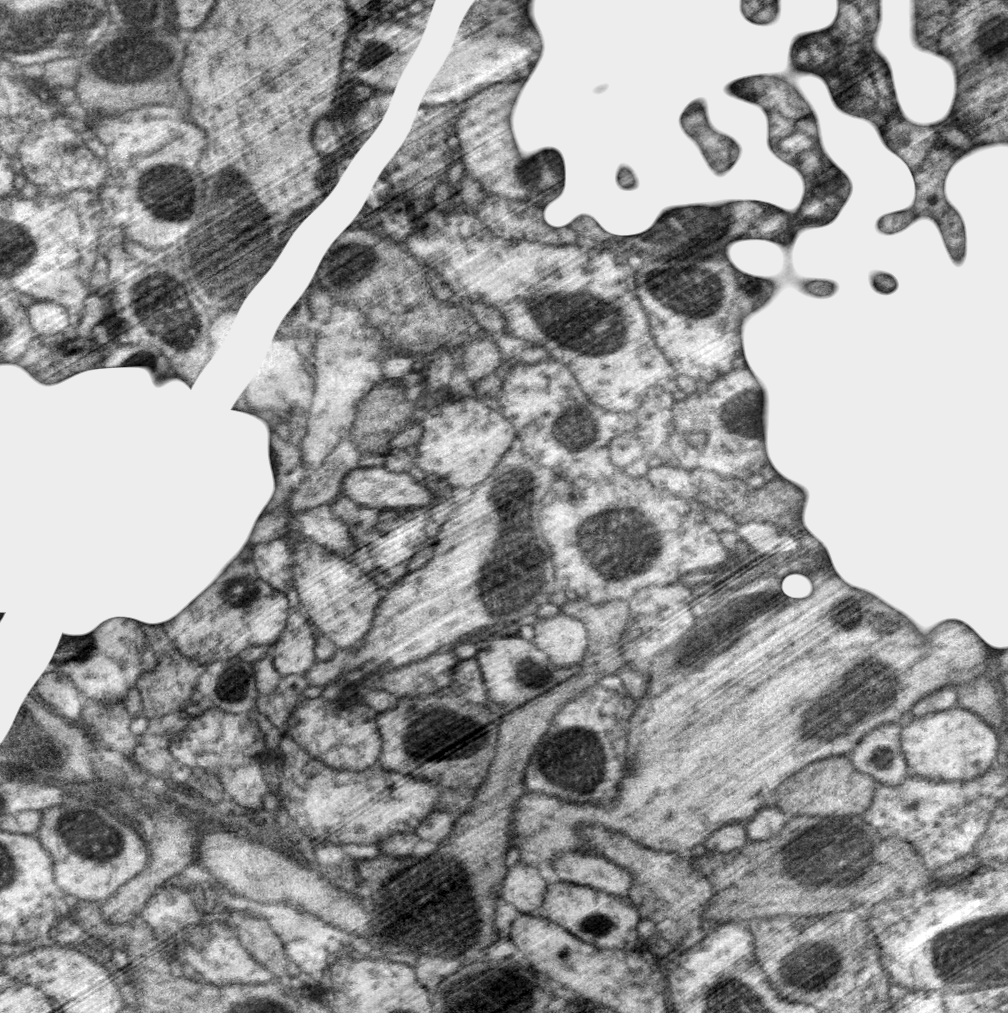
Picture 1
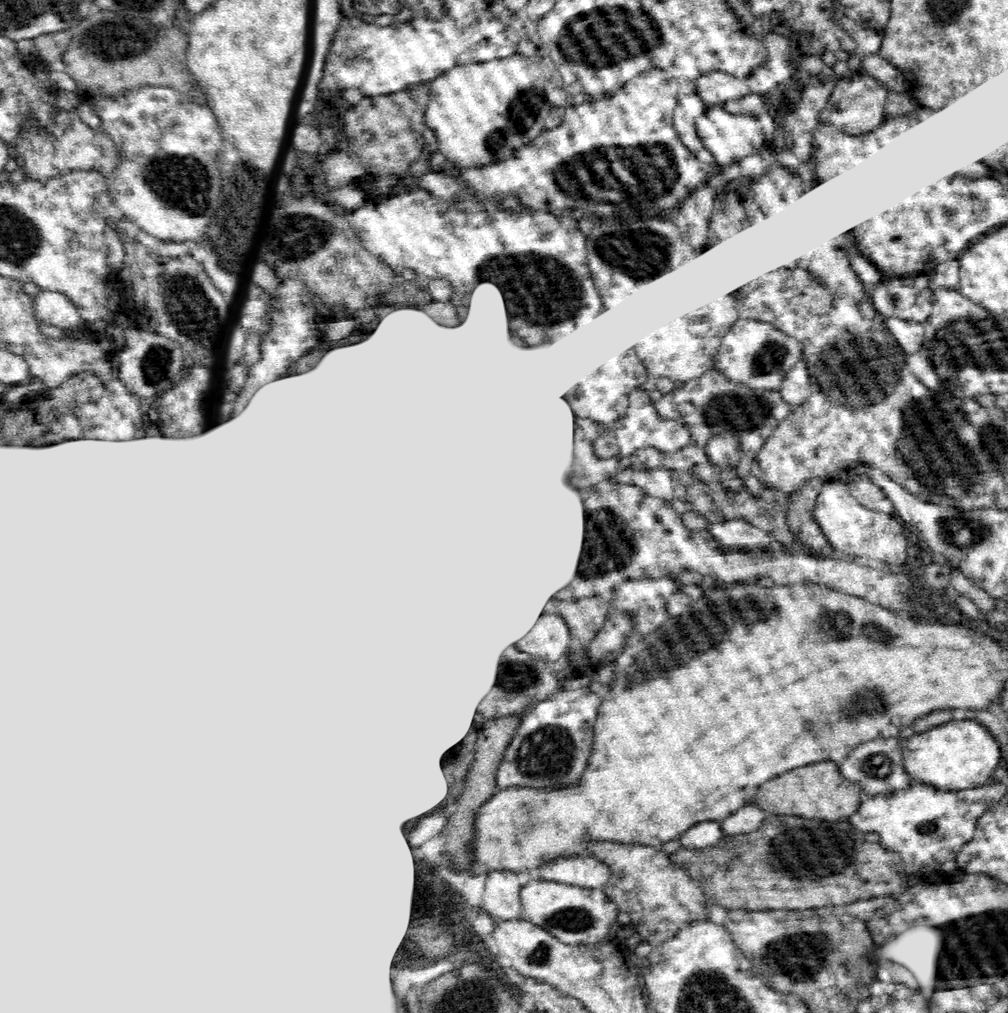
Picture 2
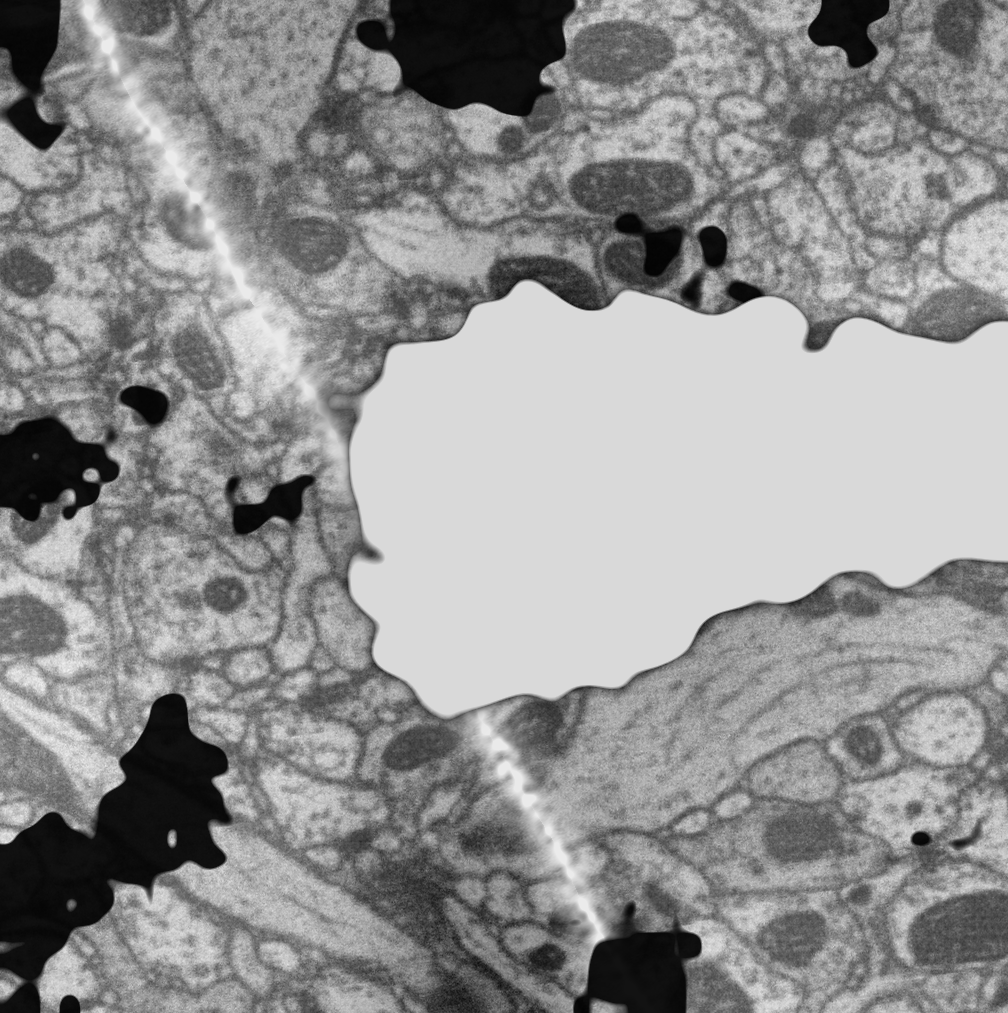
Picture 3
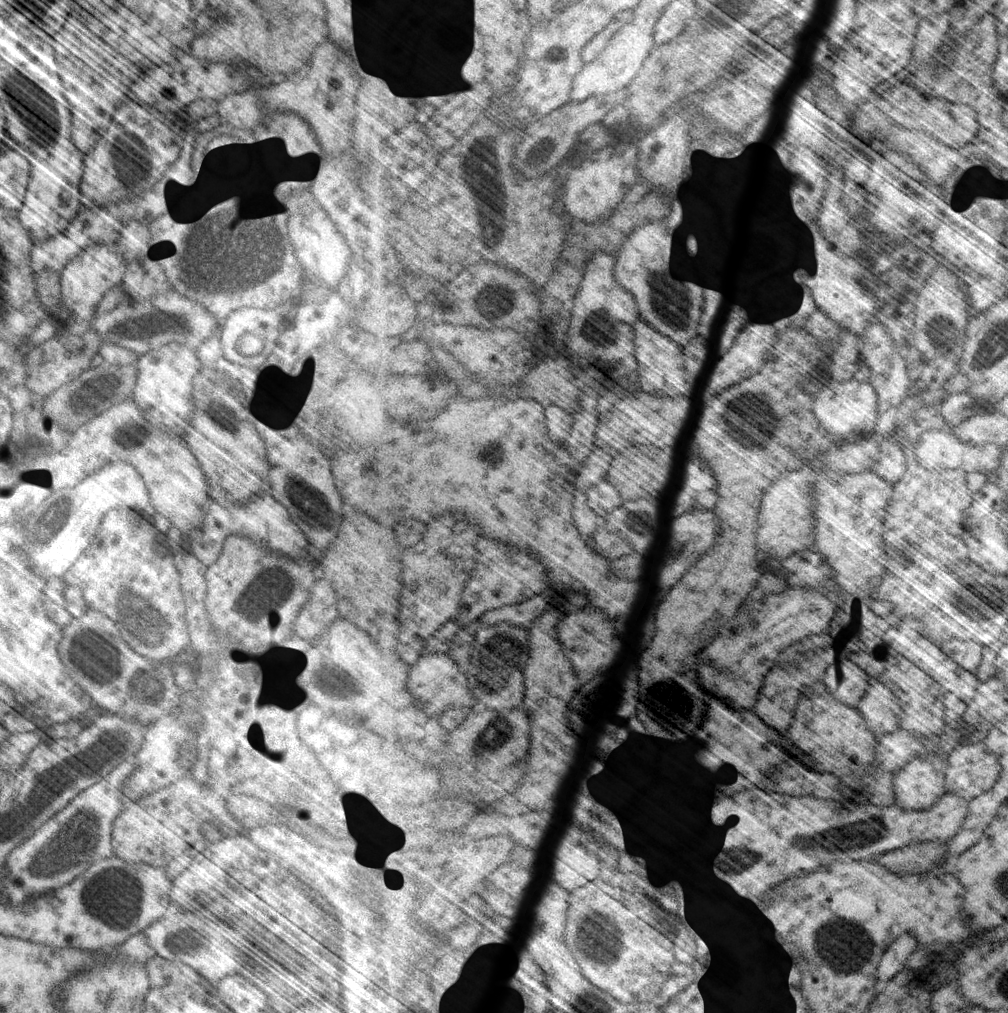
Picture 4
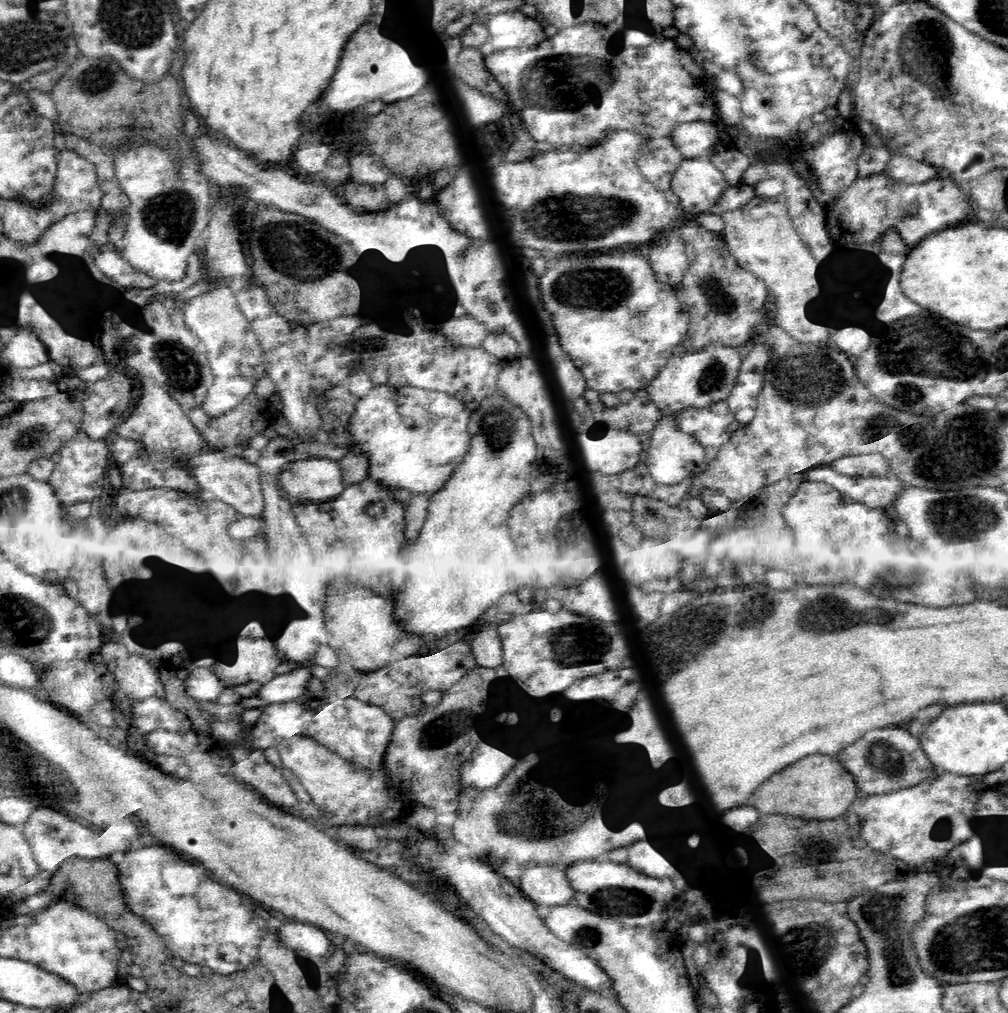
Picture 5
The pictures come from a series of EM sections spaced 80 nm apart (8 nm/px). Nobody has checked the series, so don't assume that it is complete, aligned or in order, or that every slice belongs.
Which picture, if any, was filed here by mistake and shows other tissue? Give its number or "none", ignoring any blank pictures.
4

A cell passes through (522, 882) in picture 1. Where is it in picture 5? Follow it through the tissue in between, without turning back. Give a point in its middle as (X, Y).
(544, 883)

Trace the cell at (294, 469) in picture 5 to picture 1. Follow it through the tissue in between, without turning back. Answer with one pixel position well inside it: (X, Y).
(377, 487)

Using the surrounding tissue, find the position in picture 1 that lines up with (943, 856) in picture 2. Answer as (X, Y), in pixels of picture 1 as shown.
(953, 857)

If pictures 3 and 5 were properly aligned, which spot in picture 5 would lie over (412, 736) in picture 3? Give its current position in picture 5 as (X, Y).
(451, 710)

